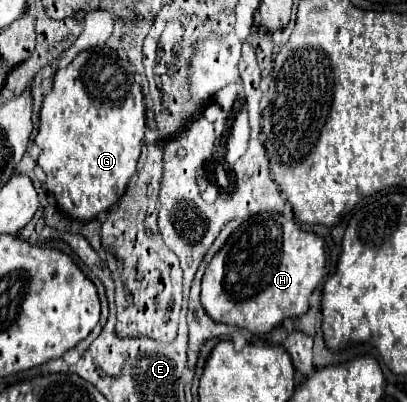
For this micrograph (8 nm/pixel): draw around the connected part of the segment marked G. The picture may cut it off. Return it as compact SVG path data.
M104 46L104 48L90 48L90 50L84 50L80 52L68 66L64 68L58 68L56 76L54 76L54 82L52 82L52 90L50 94L44 98L44 104L42 104L42 110L40 110L40 126L38 126L38 134L34 138L36 146L40 148L40 156L38 156L38 166L44 170L46 174L46 190L54 196L58 208L68 214L70 218L74 220L82 220L82 222L88 222L88 220L94 220L98 214L102 212L108 212L118 200L120 196L124 194L130 178L134 176L136 172L136 164L138 164L138 156L142 152L142 142L144 142L144 112L146 112L146 104L144 104L144 96L142 96L142 88L140 84L136 82L134 74L130 72L130 64L126 58L120 58L118 52L114 52L112 48Z

